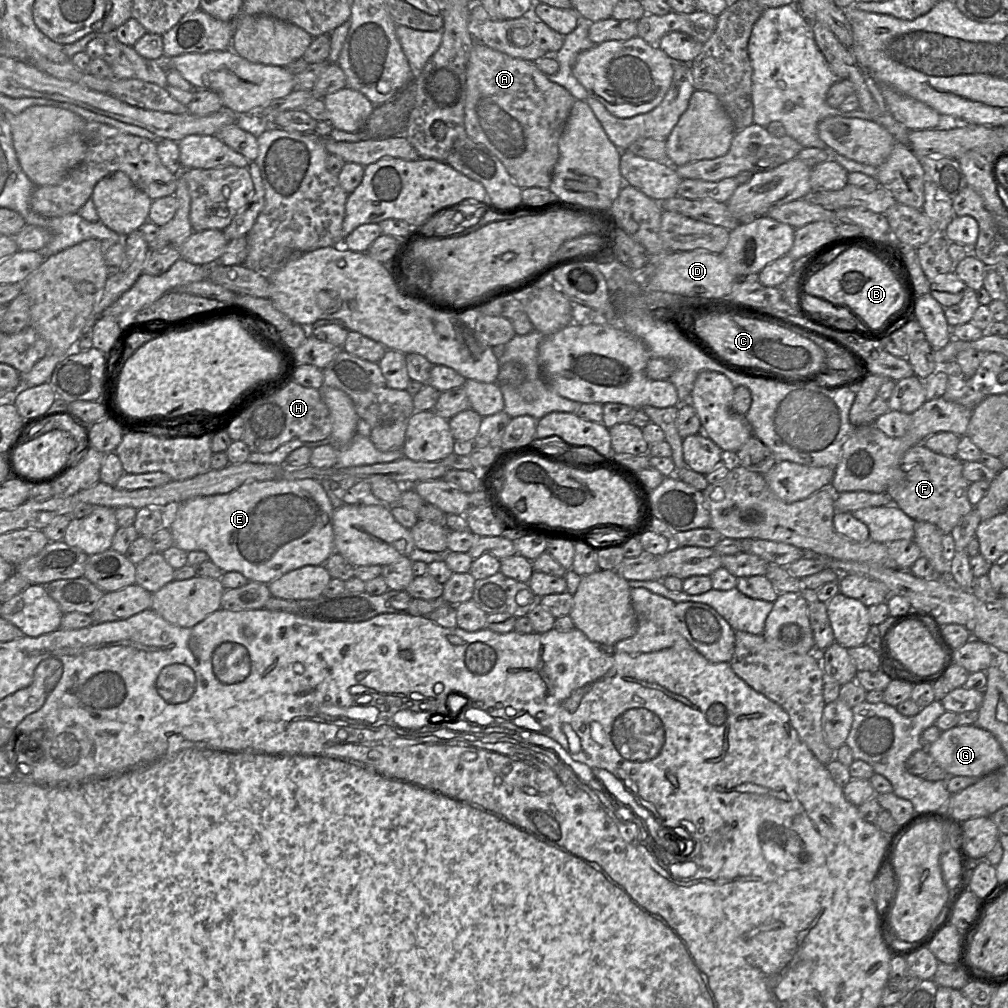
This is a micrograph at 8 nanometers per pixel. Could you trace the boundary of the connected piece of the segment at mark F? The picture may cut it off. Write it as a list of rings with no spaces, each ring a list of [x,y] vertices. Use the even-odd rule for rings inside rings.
[[[918,444],[904,454],[901,469],[904,472],[904,481],[890,486],[886,493],[893,499],[893,504],[914,521],[932,523],[943,534],[947,534],[975,507],[969,502],[967,495],[971,482],[964,478],[963,462],[956,456],[938,454],[923,444]]]

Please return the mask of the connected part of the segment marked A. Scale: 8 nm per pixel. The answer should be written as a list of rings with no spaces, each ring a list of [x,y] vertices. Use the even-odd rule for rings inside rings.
[[[480,42],[470,53],[466,75],[465,132],[487,147],[504,165],[520,188],[548,188],[559,157],[558,141],[577,99],[564,87],[549,81],[533,61],[511,57]]]

